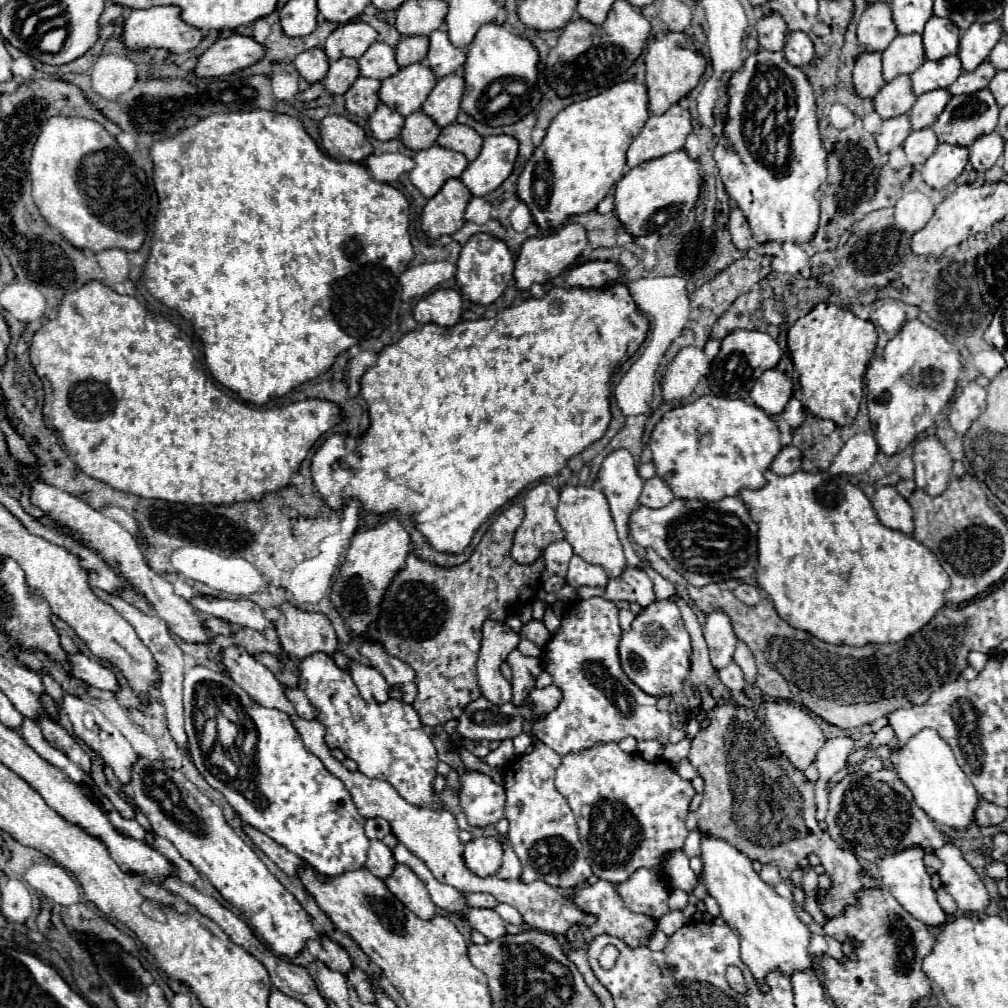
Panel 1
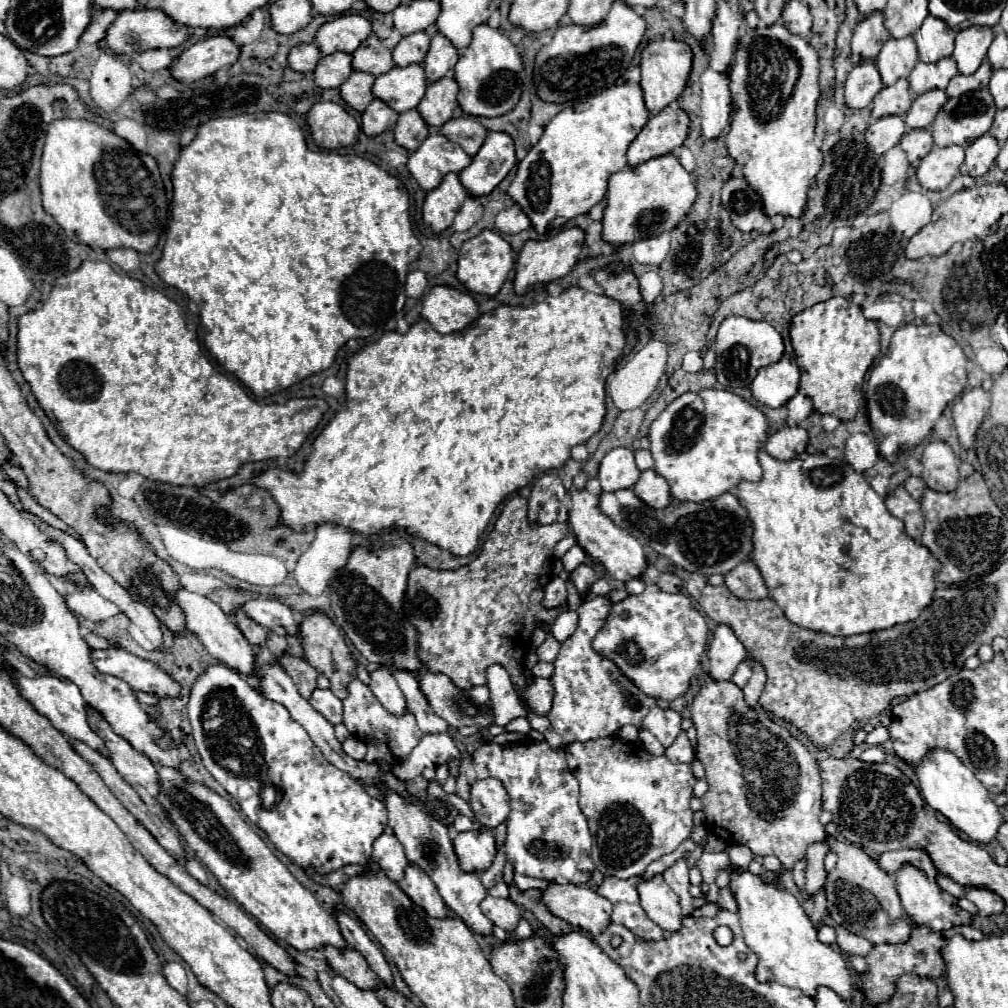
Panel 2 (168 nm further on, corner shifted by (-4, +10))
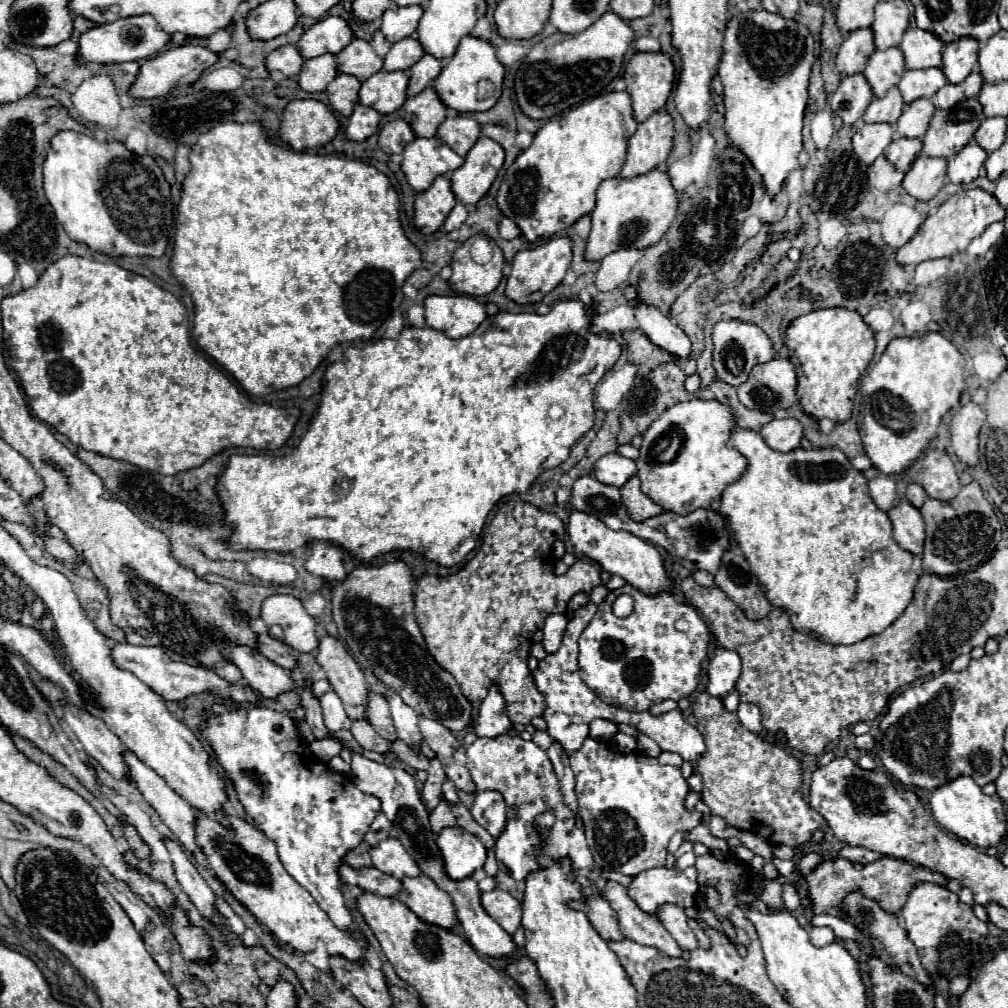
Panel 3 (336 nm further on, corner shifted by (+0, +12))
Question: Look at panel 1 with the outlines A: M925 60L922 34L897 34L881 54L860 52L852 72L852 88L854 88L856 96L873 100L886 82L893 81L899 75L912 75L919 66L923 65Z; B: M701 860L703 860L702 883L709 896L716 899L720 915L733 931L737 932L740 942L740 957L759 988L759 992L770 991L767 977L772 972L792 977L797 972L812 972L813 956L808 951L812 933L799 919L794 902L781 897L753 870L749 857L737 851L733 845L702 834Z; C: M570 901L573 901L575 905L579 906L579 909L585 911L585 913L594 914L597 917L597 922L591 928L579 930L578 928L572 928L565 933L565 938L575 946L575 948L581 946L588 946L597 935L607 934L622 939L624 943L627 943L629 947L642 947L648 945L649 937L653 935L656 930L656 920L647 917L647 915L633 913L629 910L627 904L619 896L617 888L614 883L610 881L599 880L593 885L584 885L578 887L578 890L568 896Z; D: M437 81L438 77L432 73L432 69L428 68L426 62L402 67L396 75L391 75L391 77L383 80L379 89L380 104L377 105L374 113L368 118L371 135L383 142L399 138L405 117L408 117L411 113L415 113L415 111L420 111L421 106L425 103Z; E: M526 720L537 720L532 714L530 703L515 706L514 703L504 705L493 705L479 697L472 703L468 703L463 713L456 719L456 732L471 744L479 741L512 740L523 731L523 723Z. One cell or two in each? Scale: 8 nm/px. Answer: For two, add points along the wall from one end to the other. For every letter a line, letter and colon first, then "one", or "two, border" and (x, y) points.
A: two, border (880, 54), (882, 79), (885, 82)
B: one
C: one
D: two, border (380, 104), (391, 106), (404, 117)
E: one

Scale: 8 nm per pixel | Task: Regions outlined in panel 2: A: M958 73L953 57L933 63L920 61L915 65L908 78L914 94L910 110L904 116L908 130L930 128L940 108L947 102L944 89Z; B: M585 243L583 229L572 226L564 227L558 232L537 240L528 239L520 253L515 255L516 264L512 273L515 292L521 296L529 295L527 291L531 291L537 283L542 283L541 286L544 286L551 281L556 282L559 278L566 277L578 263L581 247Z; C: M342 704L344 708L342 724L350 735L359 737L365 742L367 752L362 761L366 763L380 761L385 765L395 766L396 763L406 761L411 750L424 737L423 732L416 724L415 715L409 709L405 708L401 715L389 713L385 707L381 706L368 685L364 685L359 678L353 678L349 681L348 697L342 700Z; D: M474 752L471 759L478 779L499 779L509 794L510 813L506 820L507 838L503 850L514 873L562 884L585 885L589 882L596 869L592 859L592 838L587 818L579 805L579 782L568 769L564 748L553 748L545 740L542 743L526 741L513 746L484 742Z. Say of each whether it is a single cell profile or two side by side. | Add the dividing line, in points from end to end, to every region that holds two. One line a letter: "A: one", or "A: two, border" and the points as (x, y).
A: two, border (943, 90), (931, 89), (923, 94), (914, 96)
B: one
C: one
D: one

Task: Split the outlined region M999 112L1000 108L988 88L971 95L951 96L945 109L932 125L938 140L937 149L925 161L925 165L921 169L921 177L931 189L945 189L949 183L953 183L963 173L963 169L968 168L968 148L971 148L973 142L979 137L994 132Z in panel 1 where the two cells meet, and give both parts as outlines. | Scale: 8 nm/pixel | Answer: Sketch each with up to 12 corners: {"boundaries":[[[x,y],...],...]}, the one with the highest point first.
{"boundaries":[[[988,88],[951,96],[932,125],[938,144],[971,148],[994,132]],[[938,144],[921,177],[945,189],[968,168],[968,148]]]}

